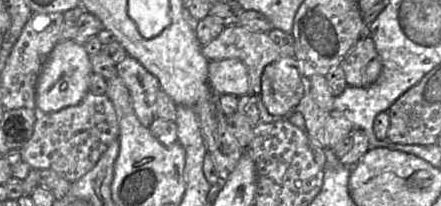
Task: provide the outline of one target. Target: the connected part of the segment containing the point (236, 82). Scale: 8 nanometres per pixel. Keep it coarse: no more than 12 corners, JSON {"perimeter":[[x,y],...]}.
{"perimeter":[[238,59],[209,61],[215,94],[248,93],[248,70]]}

